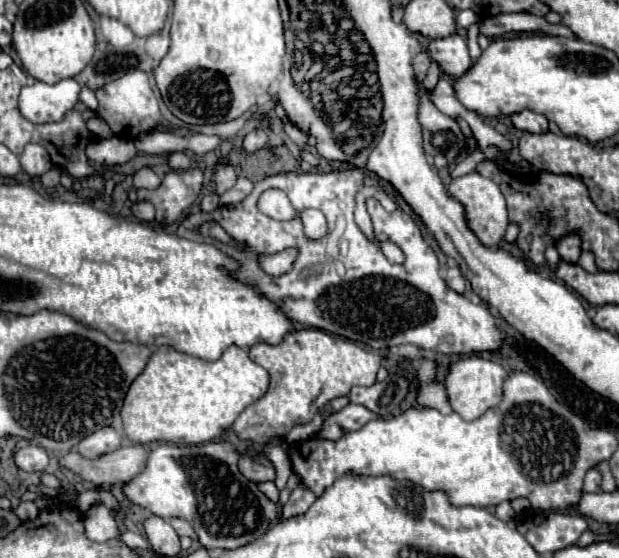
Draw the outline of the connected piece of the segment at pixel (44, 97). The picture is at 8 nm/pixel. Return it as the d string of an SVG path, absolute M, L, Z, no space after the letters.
M62 79L56 85L36 81L20 91L18 109L32 123L60 121L78 103L78 93L80 85L74 79Z

